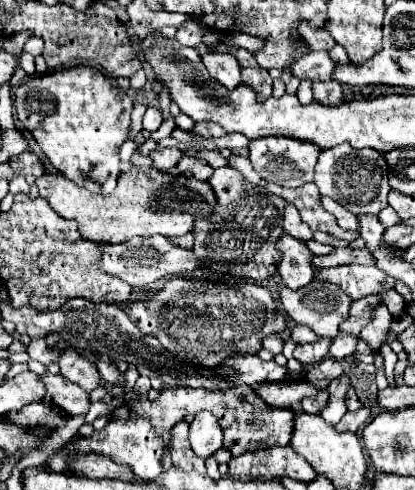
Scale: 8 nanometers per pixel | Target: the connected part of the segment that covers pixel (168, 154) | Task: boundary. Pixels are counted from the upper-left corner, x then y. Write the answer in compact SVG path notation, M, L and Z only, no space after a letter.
M162 149L162 151L152 151L150 157L152 157L156 169L168 173L182 159L182 151L180 149Z

